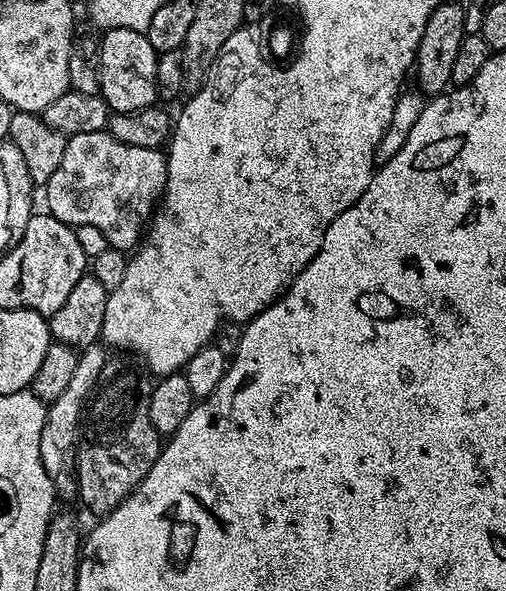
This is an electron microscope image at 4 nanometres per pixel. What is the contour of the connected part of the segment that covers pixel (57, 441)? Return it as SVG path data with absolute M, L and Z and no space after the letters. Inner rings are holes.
M99 343L91 344L78 355L78 367L74 369L74 375L66 386L65 392L58 398L54 398L44 413L44 425L42 426L42 466L46 466L46 474L50 474L52 484L56 487L57 497L75 497L78 489L76 486L76 449L80 443L80 429L82 417L86 411L86 405L94 389L99 385L101 376L104 375L106 363L105 349Z

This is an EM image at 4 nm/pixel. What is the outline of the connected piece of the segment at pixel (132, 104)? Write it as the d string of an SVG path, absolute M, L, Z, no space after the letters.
M109 28L100 36L100 90L113 113L141 112L157 103L156 57L147 35L129 28Z

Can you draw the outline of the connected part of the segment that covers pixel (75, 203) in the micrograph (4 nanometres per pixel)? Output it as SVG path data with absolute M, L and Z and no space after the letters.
M107 130L69 136L66 154L62 154L62 163L58 165L58 170L54 170L54 174L50 174L46 185L47 211L63 224L98 226L108 240L108 247L127 253L141 243L146 225L151 221L154 209L165 193L167 181L168 162L165 153L159 148L130 146L111 136Z

